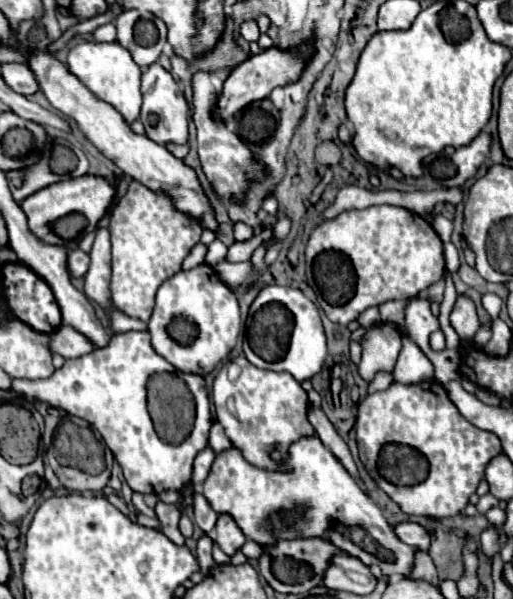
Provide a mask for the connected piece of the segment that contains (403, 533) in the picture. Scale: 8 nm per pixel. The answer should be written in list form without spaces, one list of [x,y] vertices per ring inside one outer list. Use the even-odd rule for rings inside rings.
[[[399,523],[399,525],[395,527],[395,535],[397,535],[403,543],[407,543],[407,545],[419,549],[419,551],[429,551],[431,537],[429,537],[429,533],[427,533],[421,525],[417,525],[417,523]]]

